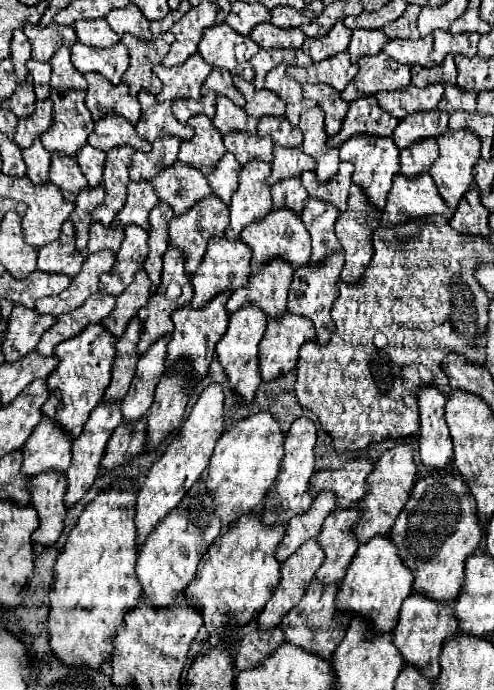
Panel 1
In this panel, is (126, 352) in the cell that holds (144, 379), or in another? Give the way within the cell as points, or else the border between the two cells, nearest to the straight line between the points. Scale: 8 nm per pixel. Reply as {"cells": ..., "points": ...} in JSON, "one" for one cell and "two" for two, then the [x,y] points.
{"cells":"two","points":[[120,403],[128,394],[132,379],[136,374],[136,365],[138,364],[139,356]]}

